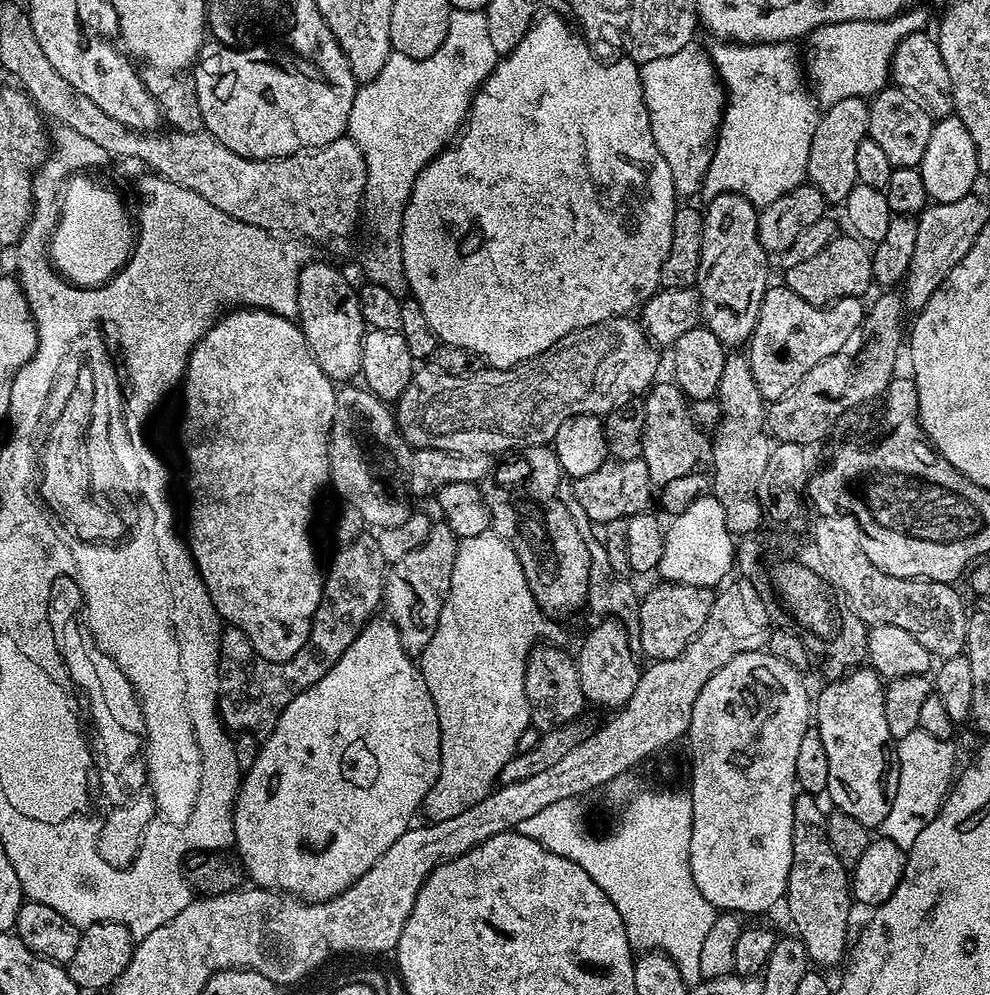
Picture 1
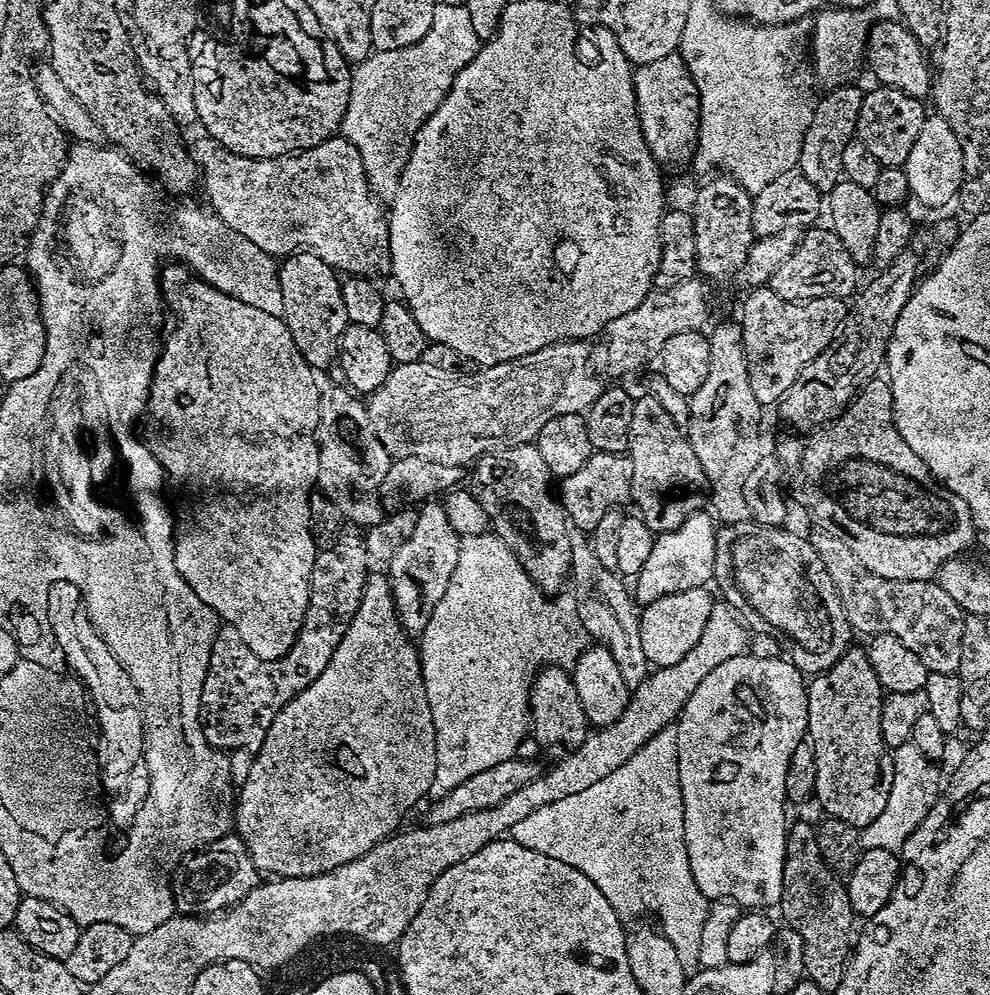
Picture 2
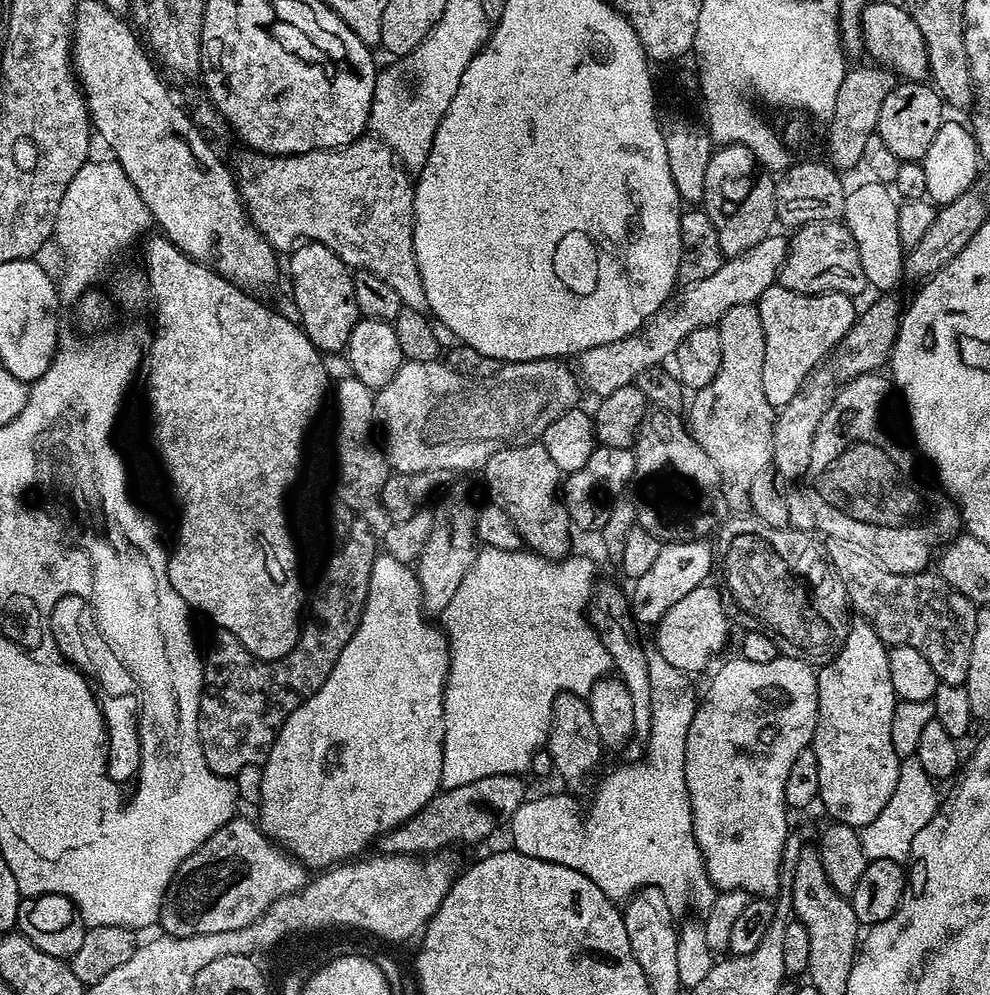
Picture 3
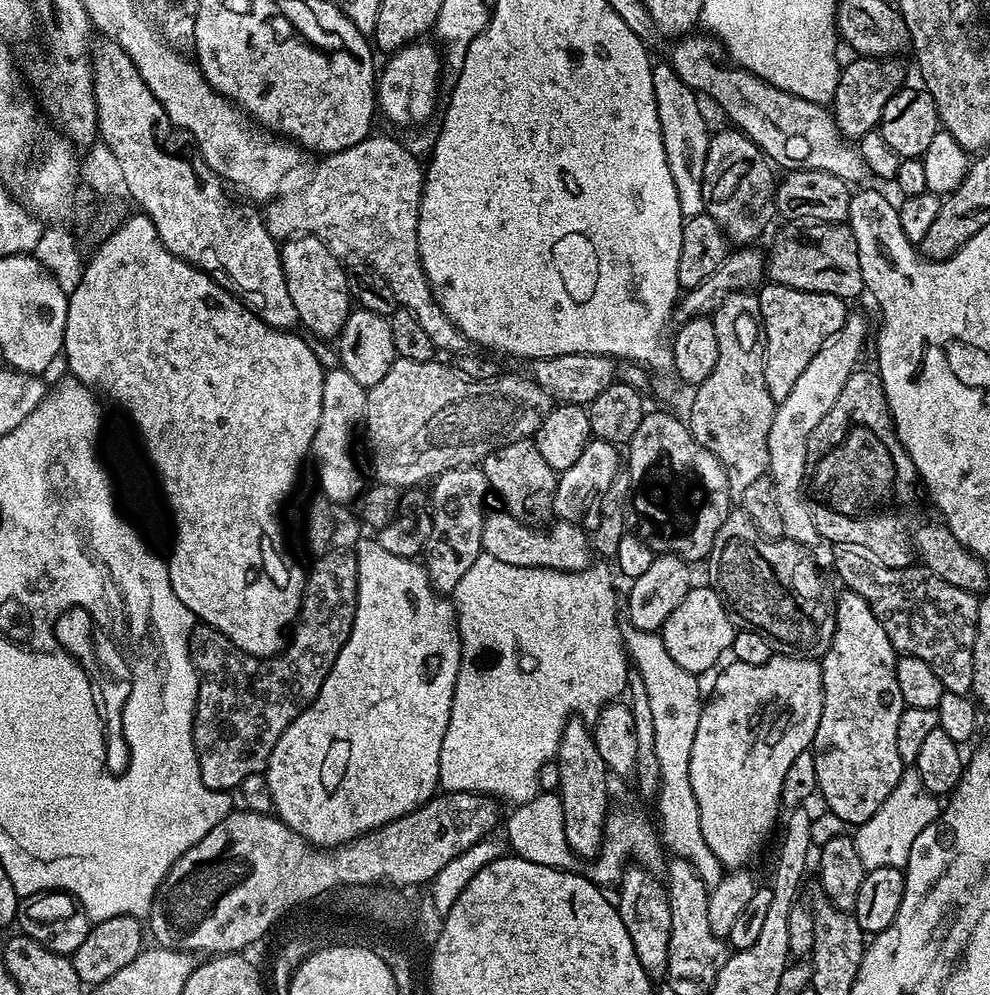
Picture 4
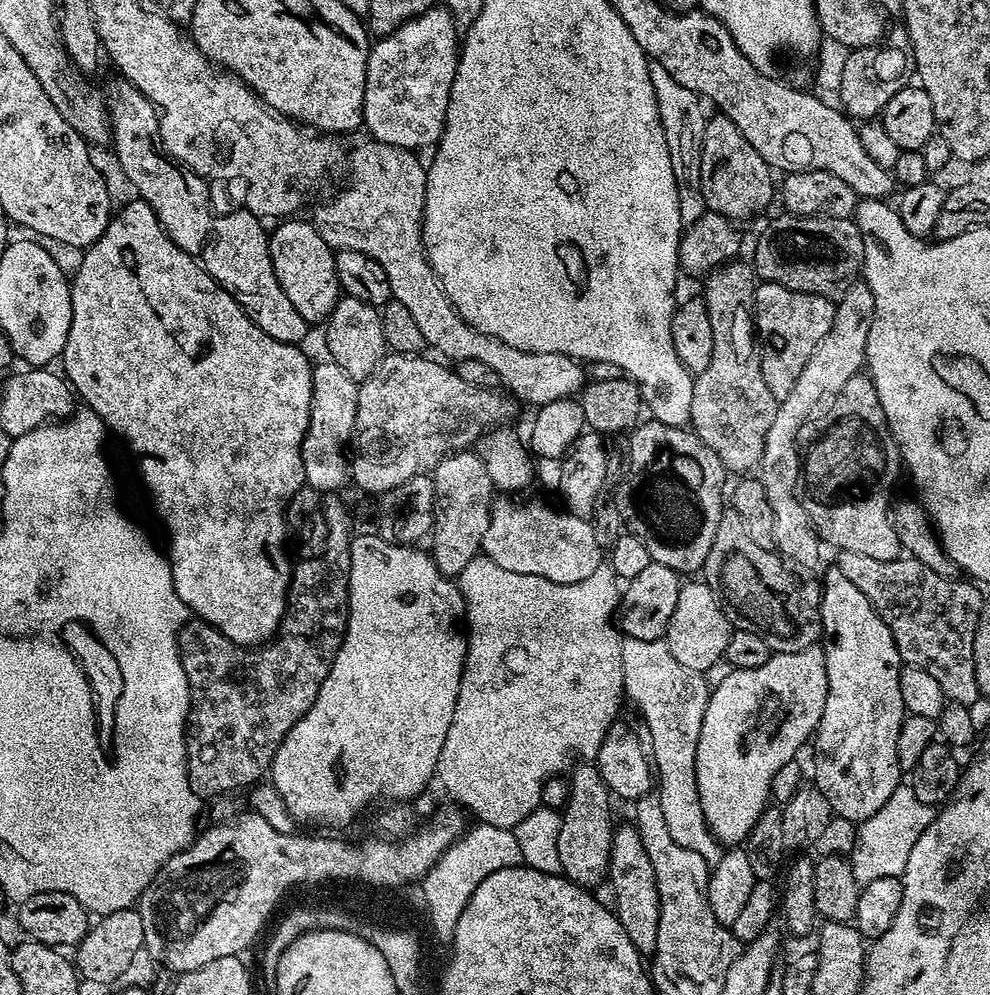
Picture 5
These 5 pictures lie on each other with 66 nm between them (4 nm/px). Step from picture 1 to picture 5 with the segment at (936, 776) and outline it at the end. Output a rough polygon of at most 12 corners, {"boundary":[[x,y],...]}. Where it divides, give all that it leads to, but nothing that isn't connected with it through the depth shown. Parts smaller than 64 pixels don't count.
{"boundary":[[901,783],[859,821],[850,853],[860,885],[903,877],[934,808]]}

